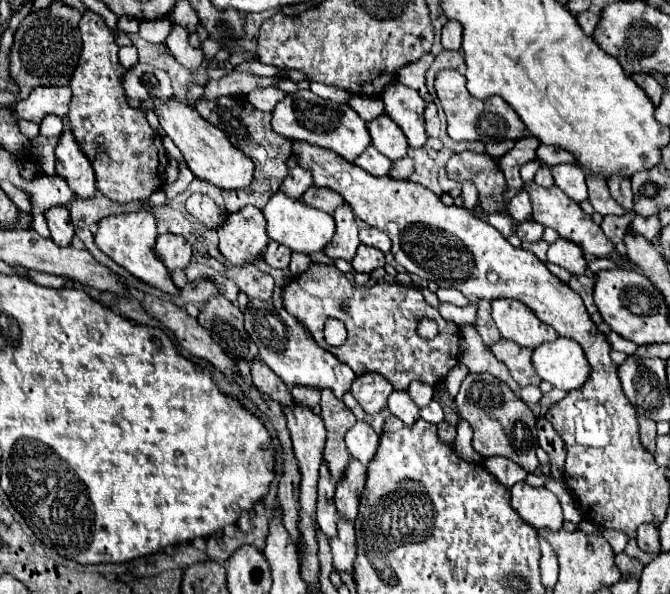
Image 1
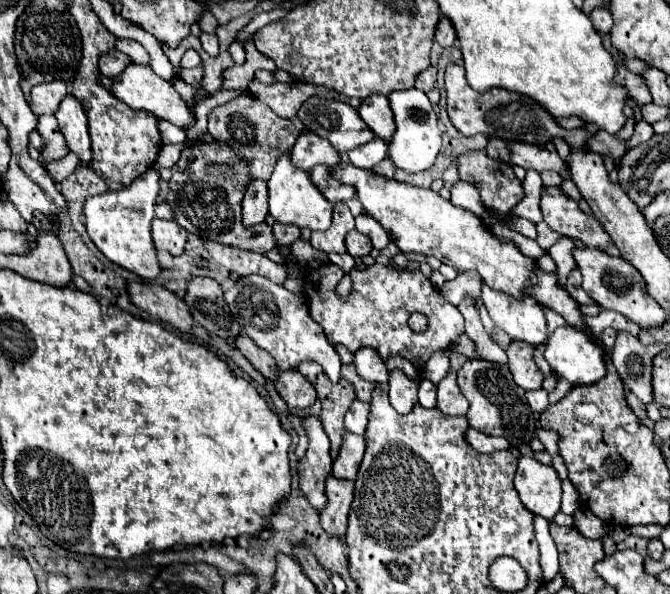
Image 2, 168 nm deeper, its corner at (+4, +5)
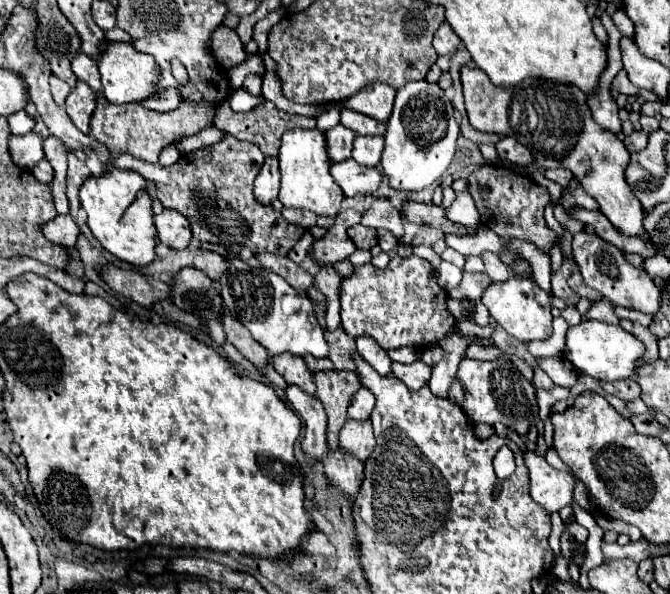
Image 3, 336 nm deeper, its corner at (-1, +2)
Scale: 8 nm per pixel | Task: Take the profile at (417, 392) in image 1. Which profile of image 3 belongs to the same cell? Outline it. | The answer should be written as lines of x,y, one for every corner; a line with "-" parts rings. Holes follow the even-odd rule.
407,346
407,348
397,348
397,350
389,350
389,358
393,360
393,362
405,362
405,364
409,364
409,362
415,362
419,356
417,356
417,350
415,348
411,348
411,346

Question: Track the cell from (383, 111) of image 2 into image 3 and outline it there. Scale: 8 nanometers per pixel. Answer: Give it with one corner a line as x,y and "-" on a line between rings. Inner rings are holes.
375,82
375,84
367,86
363,92
359,92
357,96
345,100
345,104
341,104
341,108
351,108
373,120
387,122
389,112
393,110
393,100
395,100
395,90
387,84

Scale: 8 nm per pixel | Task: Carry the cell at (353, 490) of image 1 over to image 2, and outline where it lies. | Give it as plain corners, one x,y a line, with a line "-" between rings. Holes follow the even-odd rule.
346,433
342,437
342,447
340,447
340,453
334,461
332,473
340,479
354,479
358,473
364,449
366,449
364,437
354,435
354,433

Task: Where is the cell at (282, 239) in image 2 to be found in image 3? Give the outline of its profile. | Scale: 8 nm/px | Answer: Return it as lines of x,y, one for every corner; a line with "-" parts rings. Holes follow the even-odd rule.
283,208
283,218
293,224
293,226
299,226
303,230
309,230
315,226
315,214
313,212
305,212
305,210
289,210
289,208

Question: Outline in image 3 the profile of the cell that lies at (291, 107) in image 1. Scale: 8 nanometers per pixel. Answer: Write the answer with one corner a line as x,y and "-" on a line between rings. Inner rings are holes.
343,110
341,112
341,122
345,128
353,130
357,136
383,136
385,134
385,124
377,122
365,114
357,114
353,110

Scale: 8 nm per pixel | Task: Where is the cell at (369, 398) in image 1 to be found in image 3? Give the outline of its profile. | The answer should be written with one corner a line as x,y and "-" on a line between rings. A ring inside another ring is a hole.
361,336
357,338
357,352
363,360
367,360
373,370
377,370
381,376
391,374
391,358
387,356
387,352
369,336

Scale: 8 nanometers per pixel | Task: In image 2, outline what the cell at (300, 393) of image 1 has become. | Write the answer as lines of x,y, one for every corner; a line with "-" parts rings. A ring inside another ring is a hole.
302,361
302,363
298,365
298,371
300,371
310,383
314,383
314,381
316,381
316,375
318,375
322,369
320,369
320,365
314,363
314,361

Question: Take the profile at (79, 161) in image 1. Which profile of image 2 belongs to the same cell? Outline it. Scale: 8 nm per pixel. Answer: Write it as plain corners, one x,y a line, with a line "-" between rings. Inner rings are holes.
68,93
64,101
60,103
56,111
56,119
60,123
60,129
66,137
68,149
76,153
82,161
82,165
88,165
90,161
90,137
88,137
88,117
82,107
82,103

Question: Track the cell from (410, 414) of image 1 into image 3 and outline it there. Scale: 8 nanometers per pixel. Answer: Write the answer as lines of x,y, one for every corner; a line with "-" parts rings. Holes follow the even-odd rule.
415,360
413,364
397,364
393,362
393,376
401,380
411,390
421,390
429,384
431,378
431,366
427,366
423,360

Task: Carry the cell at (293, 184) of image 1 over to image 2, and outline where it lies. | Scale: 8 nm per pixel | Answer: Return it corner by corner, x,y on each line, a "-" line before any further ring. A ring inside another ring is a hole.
302,133
296,139
296,145
292,149
292,161
300,165
300,169
312,169
314,165
336,165
342,155
332,147
332,143
316,133

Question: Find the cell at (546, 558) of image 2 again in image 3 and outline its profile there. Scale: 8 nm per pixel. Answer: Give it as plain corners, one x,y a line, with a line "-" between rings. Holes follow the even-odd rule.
557,512
551,514
551,518
553,518
553,530
551,530
551,536
549,536
549,546
551,546
553,554
555,554
555,558
559,558
559,554
561,554
559,538
561,538
561,532
563,532
563,520
561,520
561,516

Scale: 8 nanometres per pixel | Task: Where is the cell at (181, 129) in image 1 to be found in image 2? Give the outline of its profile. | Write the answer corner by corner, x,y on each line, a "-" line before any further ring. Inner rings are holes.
130,63
118,77
112,77
112,95
116,99
124,101
126,105
130,105
132,109
156,113
160,119
172,121
174,125
178,125
182,129
192,127
196,121
194,113
188,109
186,101
182,101
182,97
176,93
176,89
172,89
172,85
168,81
164,81
162,77
158,77
150,67

